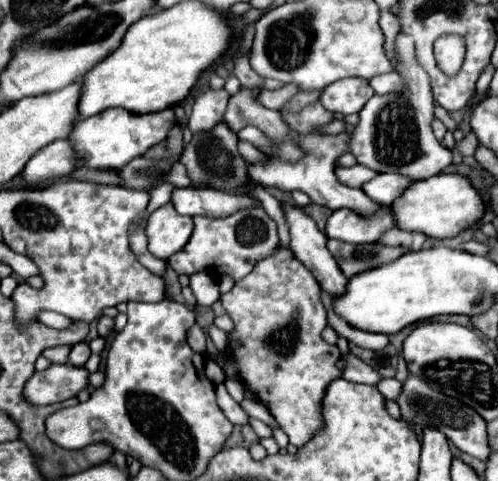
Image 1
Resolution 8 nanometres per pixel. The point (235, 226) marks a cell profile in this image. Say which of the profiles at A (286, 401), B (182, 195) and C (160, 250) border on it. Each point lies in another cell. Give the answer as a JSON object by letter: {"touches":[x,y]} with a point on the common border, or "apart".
{"A":{"touches":[257,261]},"B":{"touches":[225,217]},"C":{"touches":[187,241]}}

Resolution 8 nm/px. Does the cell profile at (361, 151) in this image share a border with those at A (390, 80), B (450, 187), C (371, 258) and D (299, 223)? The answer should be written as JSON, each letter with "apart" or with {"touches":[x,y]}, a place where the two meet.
{"A":{"touches":[396,90]},"B":{"touches":[427,177]},"C":"apart","D":"apart"}

